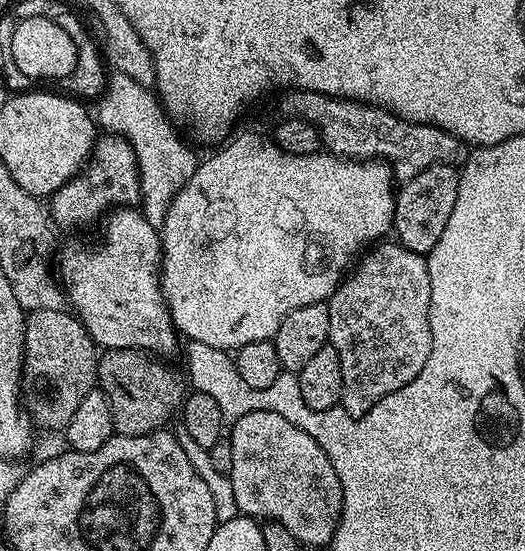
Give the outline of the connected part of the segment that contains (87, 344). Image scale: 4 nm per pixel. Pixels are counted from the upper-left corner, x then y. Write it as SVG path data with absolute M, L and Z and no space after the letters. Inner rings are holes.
M36 309L27 314L20 391L24 396L24 410L30 416L35 428L47 427L50 431L61 432L68 425L72 413L76 413L76 405L84 401L89 391L95 390L99 354L99 348L93 337L86 332L86 326L69 310Z

